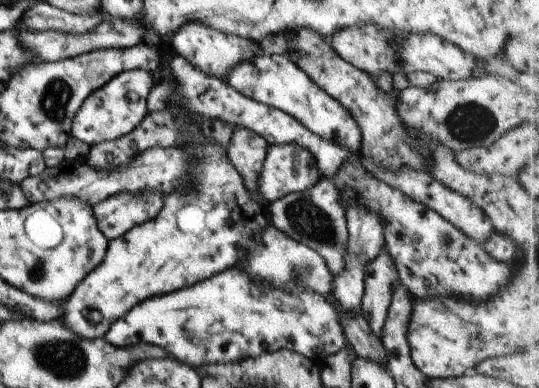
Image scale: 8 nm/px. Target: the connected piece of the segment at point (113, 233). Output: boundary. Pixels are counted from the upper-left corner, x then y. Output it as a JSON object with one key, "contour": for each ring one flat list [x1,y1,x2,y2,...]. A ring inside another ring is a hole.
{"contour":[[124,192,93,206,93,213,98,230,111,241,126,234,134,226,154,220,162,207,162,196,158,192]]}

